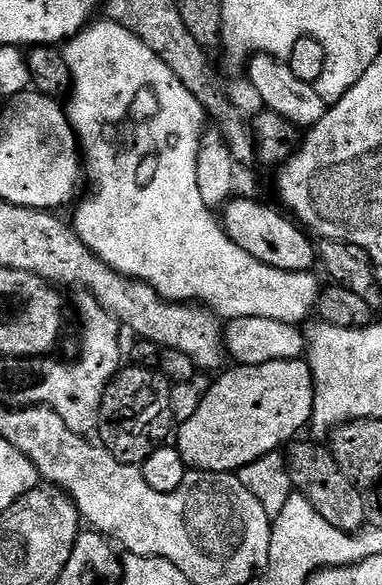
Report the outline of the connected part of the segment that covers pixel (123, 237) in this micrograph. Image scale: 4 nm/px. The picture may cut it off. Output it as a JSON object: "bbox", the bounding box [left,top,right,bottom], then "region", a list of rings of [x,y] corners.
{"bbox":[64,23,320,323],"region":[[[91,23],[85,26],[81,33],[69,38],[64,45],[72,82],[72,88],[68,93],[68,98],[70,97],[68,116],[70,126],[78,136],[84,162],[84,181],[85,184],[90,184],[90,190],[86,194],[84,194],[85,192],[81,194],[81,197],[83,196],[82,202],[80,202],[81,197],[77,202],[77,205],[79,204],[78,210],[74,213],[74,221],[72,220],[72,228],[78,238],[108,267],[115,269],[124,277],[130,278],[131,281],[143,281],[146,285],[151,285],[166,301],[197,303],[209,309],[219,318],[231,321],[241,317],[259,317],[260,319],[276,319],[291,323],[305,322],[307,320],[305,317],[314,313],[314,304],[318,302],[320,284],[318,285],[317,279],[314,278],[315,274],[313,272],[280,271],[276,267],[268,267],[264,263],[252,259],[252,255],[248,255],[248,251],[240,251],[240,247],[236,247],[236,243],[232,243],[232,239],[216,220],[215,214],[200,199],[199,188],[196,185],[197,153],[201,146],[204,130],[207,128],[205,125],[208,125],[208,114],[202,108],[202,104],[191,95],[188,87],[184,87],[180,83],[180,79],[176,75],[172,75],[168,63],[164,63],[151,49],[144,47],[144,43],[140,43],[140,39],[136,39],[136,35],[132,35],[132,31],[113,23],[101,24]]]}

